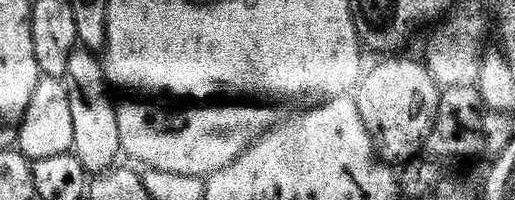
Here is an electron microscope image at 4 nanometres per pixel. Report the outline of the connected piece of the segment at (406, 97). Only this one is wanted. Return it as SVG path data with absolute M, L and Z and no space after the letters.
M388 54L377 59L380 60L377 64L369 68L367 65L355 81L354 91L358 118L362 118L362 126L366 126L366 134L370 134L377 156L389 166L397 166L423 149L424 140L434 126L440 101L441 85L437 84L428 67L419 59L400 55L404 54Z

